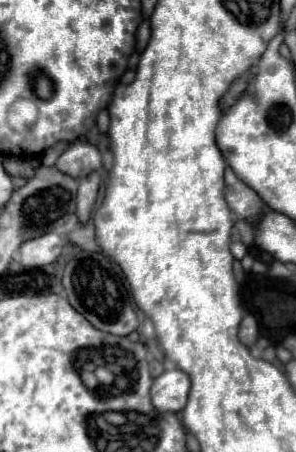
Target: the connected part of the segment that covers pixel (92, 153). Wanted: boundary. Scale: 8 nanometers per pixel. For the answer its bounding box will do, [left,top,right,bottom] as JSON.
[55,143,101,177]

